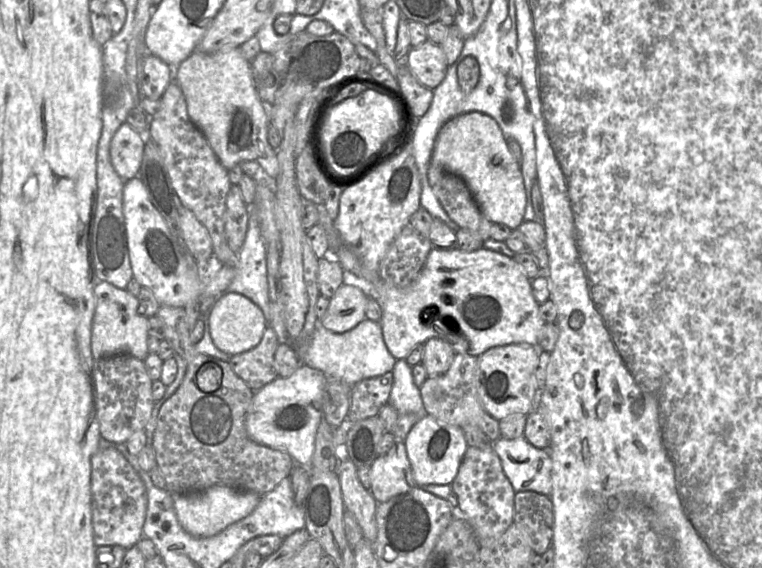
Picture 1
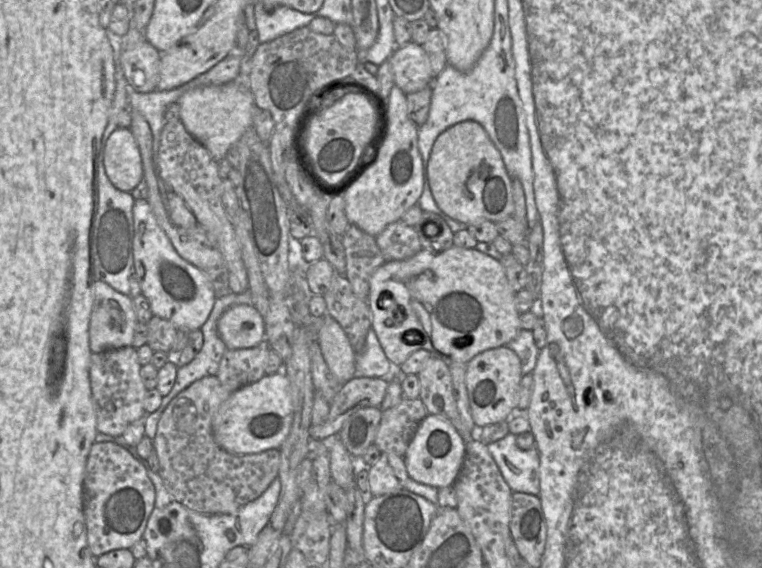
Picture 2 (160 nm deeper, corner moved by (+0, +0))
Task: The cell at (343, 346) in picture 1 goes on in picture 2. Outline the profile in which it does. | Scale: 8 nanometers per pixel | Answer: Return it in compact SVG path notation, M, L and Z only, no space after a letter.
M371 328L366 337L365 345L355 356L355 377L379 377L387 382L393 379L401 381L403 374L398 366L395 366L386 356L375 331Z

